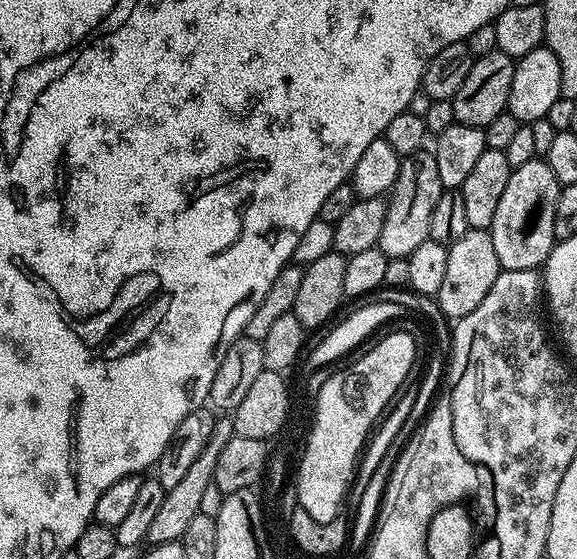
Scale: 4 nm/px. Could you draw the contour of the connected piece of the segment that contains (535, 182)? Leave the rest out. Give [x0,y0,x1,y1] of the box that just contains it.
[491,159,561,270]

